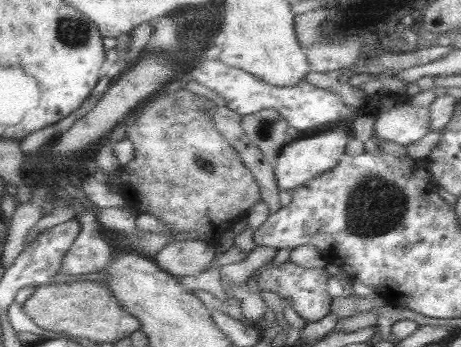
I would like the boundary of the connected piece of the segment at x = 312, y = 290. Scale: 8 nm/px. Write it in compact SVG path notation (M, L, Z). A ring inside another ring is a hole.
M289 260L279 265L273 265L273 263L269 265L269 262L265 262L252 275L255 275L255 287L259 291L269 291L269 293L275 293L277 297L285 299L289 303L289 307L306 323L315 323L330 312L329 303L331 303L332 295L326 292L329 277L325 268L304 269Z

